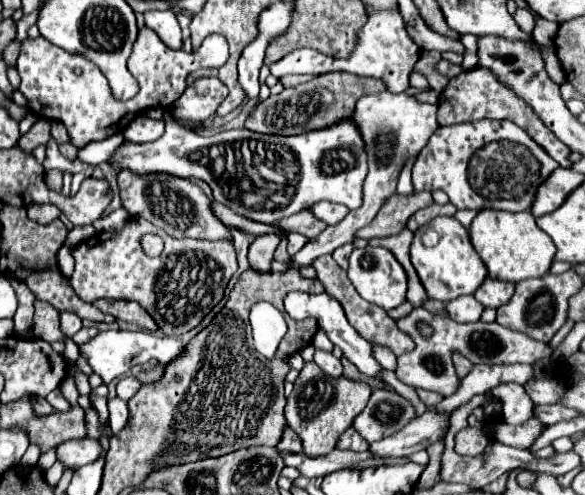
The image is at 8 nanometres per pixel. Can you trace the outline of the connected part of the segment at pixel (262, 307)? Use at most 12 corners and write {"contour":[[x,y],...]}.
{"contour":[[256,303],[249,321],[256,351],[272,357],[288,333],[284,315]]}

